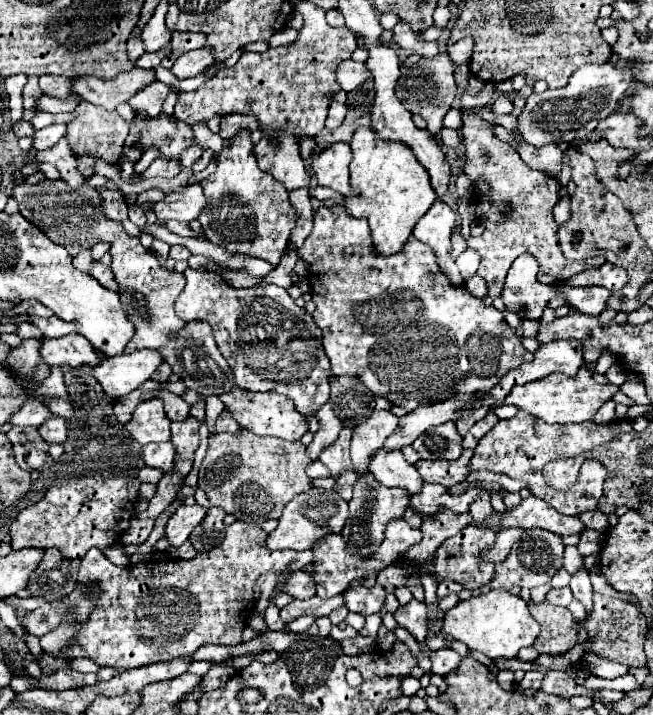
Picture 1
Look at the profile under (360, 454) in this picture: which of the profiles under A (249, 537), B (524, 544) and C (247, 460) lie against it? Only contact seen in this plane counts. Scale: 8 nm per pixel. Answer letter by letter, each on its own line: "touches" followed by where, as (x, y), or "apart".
A: apart
B: apart
C: apart

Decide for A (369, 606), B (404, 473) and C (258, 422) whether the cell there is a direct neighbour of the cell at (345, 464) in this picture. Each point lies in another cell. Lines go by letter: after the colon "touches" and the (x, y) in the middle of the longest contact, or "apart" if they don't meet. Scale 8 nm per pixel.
A: apart
B: apart
C: apart

